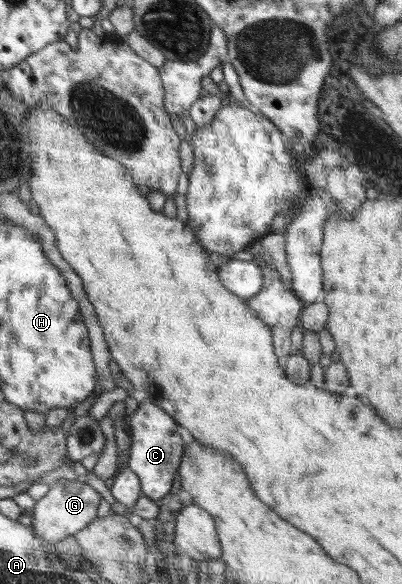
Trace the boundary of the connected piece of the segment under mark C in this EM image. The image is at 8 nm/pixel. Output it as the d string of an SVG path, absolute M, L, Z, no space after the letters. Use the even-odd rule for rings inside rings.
M141 400L131 414L130 429L132 444L128 450L130 470L136 473L141 484L141 494L154 501L166 496L172 488L172 480L181 466L182 438L176 422L159 405Z

